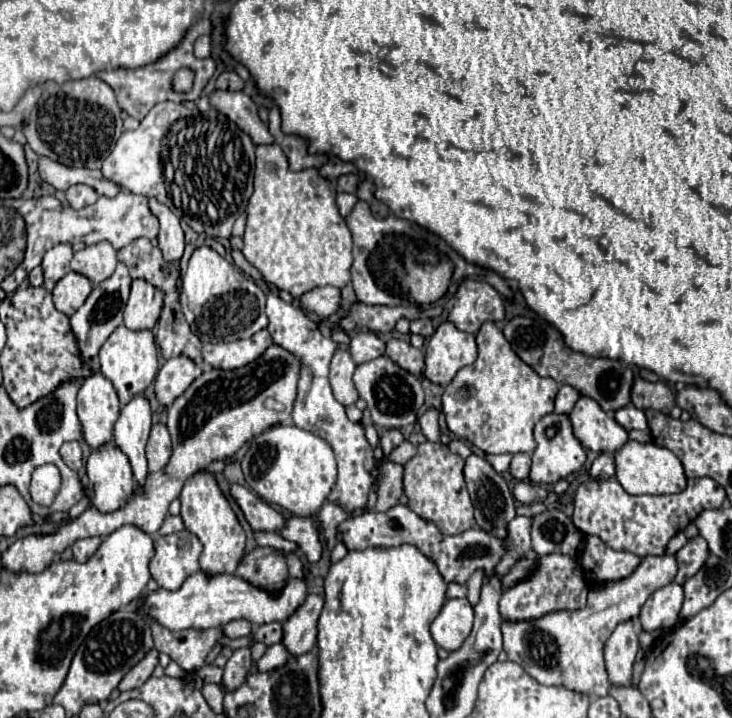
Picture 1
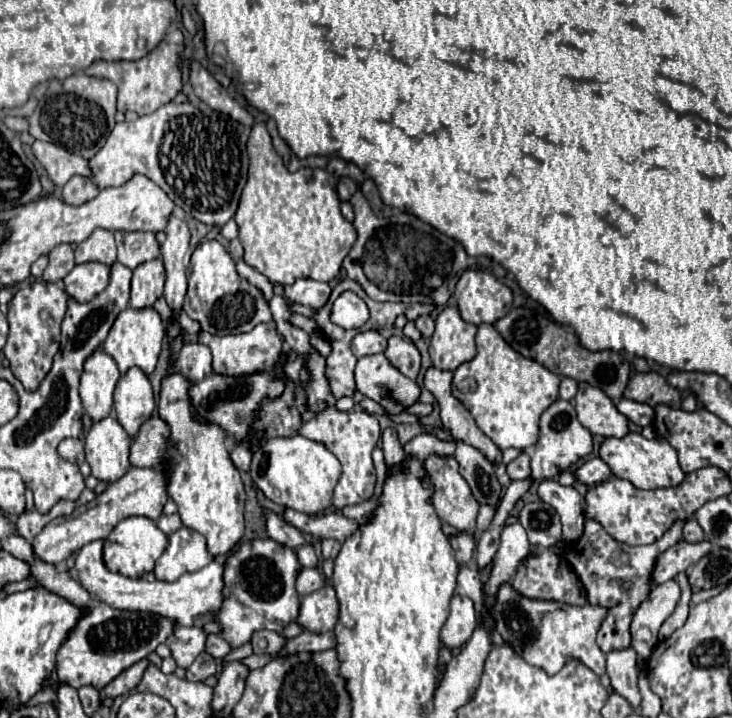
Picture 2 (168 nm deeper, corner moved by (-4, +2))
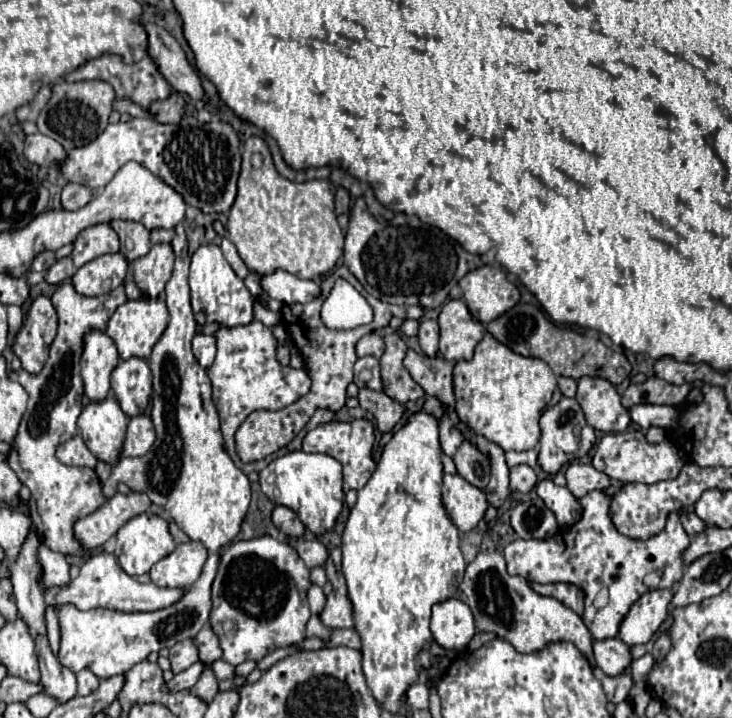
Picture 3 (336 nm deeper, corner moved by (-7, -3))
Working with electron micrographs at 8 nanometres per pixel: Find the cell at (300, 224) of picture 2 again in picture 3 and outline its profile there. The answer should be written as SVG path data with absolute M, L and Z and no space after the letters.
M251 136L243 144L243 164L241 164L237 186L239 186L239 192L237 192L233 210L229 210L227 232L229 232L229 240L237 246L237 252L249 270L259 272L263 276L273 274L275 270L285 270L293 276L315 280L335 268L337 260L343 254L345 234L339 228L339 222L335 216L335 204L333 204L335 186L331 180L291 182L283 178L275 170L275 164L265 140L259 136Z

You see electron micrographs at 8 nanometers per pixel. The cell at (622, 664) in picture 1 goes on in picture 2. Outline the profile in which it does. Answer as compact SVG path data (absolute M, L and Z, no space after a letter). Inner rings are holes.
M586 519L584 533L574 545L564 547L564 559L574 569L578 579L582 581L586 589L586 599L590 605L600 605L606 609L606 621L602 621L596 641L602 651L612 649L626 649L630 647L630 621L638 605L648 597L650 593L650 573L654 567L654 561L658 559L658 553L664 553L668 547L682 541L682 527L684 521L676 521L658 541L650 545L632 547L620 541L614 541L598 521ZM620 577L622 585L610 585L610 579Z

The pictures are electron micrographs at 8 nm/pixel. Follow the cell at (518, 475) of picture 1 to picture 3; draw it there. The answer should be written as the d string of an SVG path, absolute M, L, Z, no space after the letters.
M521 464L521 466L511 468L511 490L519 490L525 494L535 484L537 484L537 476L535 476L535 470L531 466Z

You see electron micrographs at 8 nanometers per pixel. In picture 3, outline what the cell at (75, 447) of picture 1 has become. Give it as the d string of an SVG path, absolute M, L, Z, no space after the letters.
M81 436L63 442L57 448L57 458L59 458L59 462L63 462L67 466L81 466L81 468L95 468L97 466L97 458L87 450Z

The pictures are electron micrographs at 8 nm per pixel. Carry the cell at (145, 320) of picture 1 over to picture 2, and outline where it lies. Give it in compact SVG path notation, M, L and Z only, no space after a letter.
M162 259L146 261L146 265L138 265L132 275L132 297L130 305L136 309L152 307L152 303L162 297L164 291L164 265Z

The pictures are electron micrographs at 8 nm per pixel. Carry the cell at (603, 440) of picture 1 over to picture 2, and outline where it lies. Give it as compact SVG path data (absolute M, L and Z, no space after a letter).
M580 383L574 397L578 421L594 435L602 437L624 437L628 433L628 419L618 413L616 405L590 383Z

